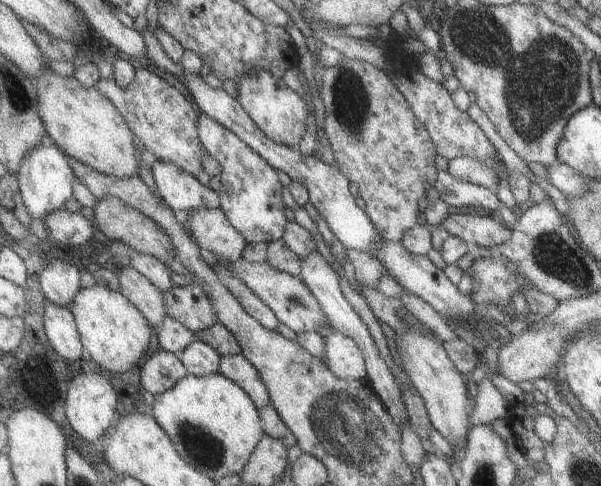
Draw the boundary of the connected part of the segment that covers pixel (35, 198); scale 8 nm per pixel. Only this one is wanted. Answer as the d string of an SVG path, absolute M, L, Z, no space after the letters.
M40 144L38 148L30 150L28 156L22 158L22 164L16 174L19 192L23 204L31 216L35 219L43 219L46 214L52 214L54 210L62 210L66 202L74 194L74 172L70 168L70 162L66 154L60 151L55 145Z

